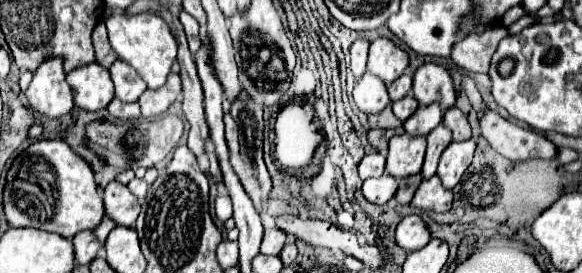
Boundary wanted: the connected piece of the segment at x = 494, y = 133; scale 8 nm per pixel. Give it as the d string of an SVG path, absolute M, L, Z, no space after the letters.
M494 111L482 113L480 129L490 147L512 161L526 161L532 157L554 159L558 151L542 133L518 127Z

